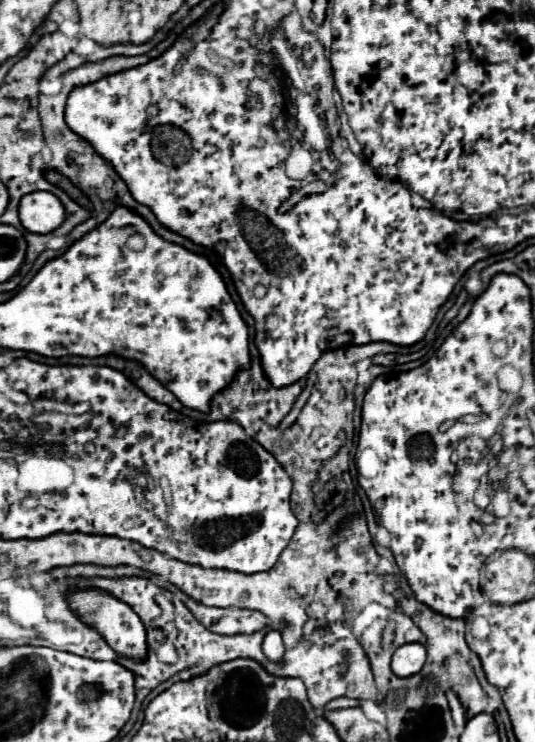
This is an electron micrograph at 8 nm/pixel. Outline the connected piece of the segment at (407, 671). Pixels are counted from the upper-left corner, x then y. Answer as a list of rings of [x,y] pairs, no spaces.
[[[402,644],[392,656],[392,672],[400,678],[412,676],[420,672],[426,662],[426,648],[424,644]]]

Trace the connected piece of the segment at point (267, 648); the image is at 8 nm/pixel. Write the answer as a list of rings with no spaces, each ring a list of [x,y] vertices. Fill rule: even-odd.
[[[270,630],[268,634],[266,634],[268,638],[266,638],[266,642],[264,642],[264,646],[262,646],[262,650],[266,652],[266,654],[270,654],[268,658],[276,658],[276,662],[282,662],[282,654],[284,654],[284,644],[282,644],[282,636],[278,634],[278,630]],[[270,634],[274,634],[274,638],[270,640]]]

